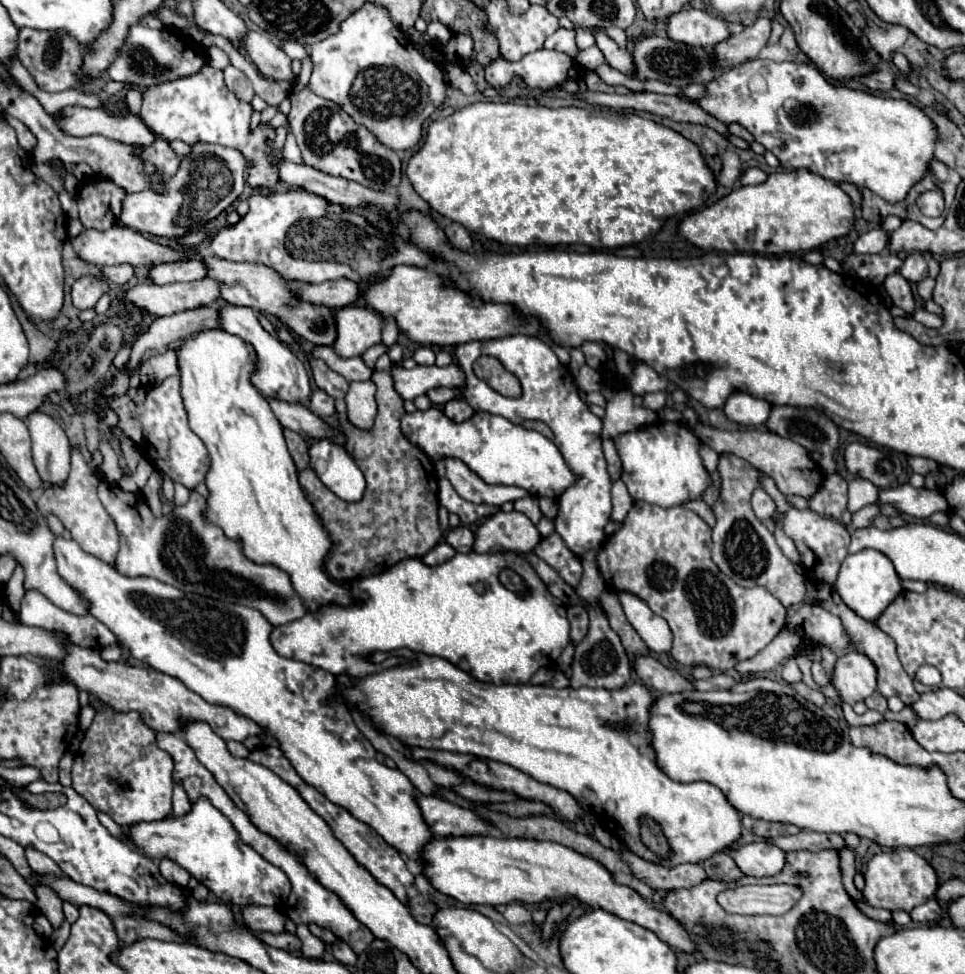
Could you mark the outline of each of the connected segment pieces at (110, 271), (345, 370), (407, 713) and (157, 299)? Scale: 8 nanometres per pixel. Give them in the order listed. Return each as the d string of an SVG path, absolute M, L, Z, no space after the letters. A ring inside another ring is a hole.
M113 265L113 267L103 267L103 273L107 279L111 279L113 283L125 285L133 279L133 267L131 265Z
M313 345L311 357L313 359L323 359L329 369L337 371L347 381L367 381L371 377L371 373L373 373L369 367L365 367L361 357L341 359L331 347L317 347L317 345Z
M399 651L397 655L413 657L415 663L391 667L381 673L369 675L357 681L353 689L345 689L343 697L351 701L359 711L367 713L383 733L399 739L403 745L469 753L481 759L501 761L519 769L521 773L531 775L539 783L547 783L561 791L567 791L583 807L587 807L613 837L623 841L635 855L653 863L699 863L733 845L741 837L741 817L721 793L721 789L707 781L677 783L669 779L657 765L657 755L649 729L651 707L657 701L657 695L645 685L633 683L617 691L589 687L555 689L551 685L529 683L493 685L473 679L467 671L461 671L453 663L439 657L413 655L411 651ZM643 817L657 819L657 825L661 827L671 851L667 861L655 855L643 843Z
M209 277L191 283L171 283L171 285L141 283L125 291L125 301L157 317L211 305L217 299L219 299L219 285Z

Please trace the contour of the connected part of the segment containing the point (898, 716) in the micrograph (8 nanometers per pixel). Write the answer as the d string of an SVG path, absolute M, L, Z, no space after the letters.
M907 705L907 707L903 707L899 713L885 711L885 713L883 713L883 717L885 717L885 719L895 719L895 721L901 721L901 723L905 723L909 729L911 729L911 727L913 727L919 719L921 719L921 717L913 711L913 707L909 707L909 705Z

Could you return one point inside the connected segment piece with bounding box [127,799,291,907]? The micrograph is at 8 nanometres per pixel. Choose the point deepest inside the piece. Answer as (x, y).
(204, 843)

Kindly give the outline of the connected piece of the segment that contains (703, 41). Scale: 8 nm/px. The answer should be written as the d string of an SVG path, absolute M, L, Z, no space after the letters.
M685 9L667 21L667 35L685 45L713 47L729 39L727 21L701 9Z

